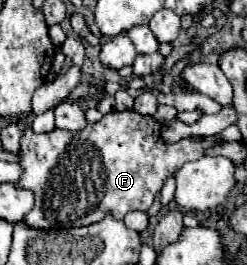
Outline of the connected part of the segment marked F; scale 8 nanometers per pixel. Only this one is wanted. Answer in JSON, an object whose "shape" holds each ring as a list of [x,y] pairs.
{"shape":[[[133,110],[109,112],[103,120],[81,132],[55,128],[37,134],[27,128],[21,136],[19,164],[23,172],[17,186],[29,188],[35,196],[35,204],[25,214],[23,222],[37,230],[63,230],[95,224],[107,214],[123,220],[131,210],[147,212],[165,178],[177,172],[185,162],[201,158],[213,140],[215,138],[193,142],[193,138],[187,138],[167,146],[161,140],[161,124]]]}

